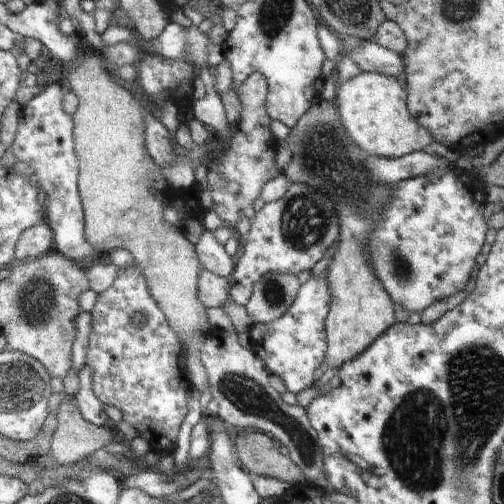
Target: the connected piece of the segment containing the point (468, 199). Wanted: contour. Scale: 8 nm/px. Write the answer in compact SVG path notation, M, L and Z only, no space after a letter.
M454 169L400 180L392 185L392 190L394 198L382 210L382 228L376 228L372 234L366 236L364 252L370 270L378 278L380 286L386 290L386 296L390 296L392 304L400 304L412 314L424 311L434 302L466 289L470 274L477 264L476 258L485 244L486 230L489 227L484 217L488 202L487 192L485 183L479 176Z

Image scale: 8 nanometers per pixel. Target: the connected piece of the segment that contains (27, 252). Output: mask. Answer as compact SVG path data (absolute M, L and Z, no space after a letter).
M38 224L22 232L21 239L17 241L17 261L40 258L50 252L58 252L54 242L54 232L50 224Z

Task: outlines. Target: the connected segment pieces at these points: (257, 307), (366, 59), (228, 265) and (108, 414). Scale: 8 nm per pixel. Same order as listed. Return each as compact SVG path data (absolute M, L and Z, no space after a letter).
M268 270L268 274L254 284L252 297L246 304L251 321L254 324L268 324L272 320L278 320L282 312L288 310L294 302L298 288L300 282L296 274Z
M372 38L362 40L360 46L350 50L350 54L347 56L352 58L362 71L384 74L384 76L394 78L398 78L404 72L404 60L401 56L392 50L382 48Z
M204 230L200 240L194 245L194 250L202 269L229 279L235 268L233 258L226 253L224 245L216 242L212 230Z
M84 366L78 374L80 388L75 395L78 411L84 420L95 426L113 426L115 415L98 400L92 384L92 368Z

